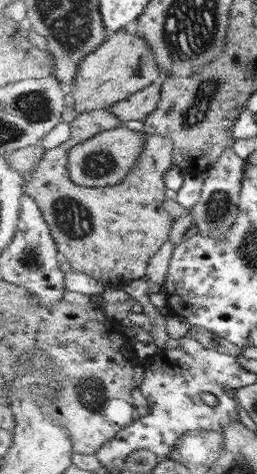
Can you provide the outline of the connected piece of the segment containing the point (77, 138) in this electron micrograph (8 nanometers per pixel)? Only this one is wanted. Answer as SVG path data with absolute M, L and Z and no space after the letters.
M110 109L89 111L79 114L71 123L71 137L62 145L49 149L41 164L37 166L35 180L31 178L31 186L26 188L27 194L31 195L41 206L45 220L53 231L59 245L61 256L70 261L73 269L86 272L94 278L114 287L121 287L144 278L147 268L151 264L151 258L167 244L175 218L165 210L165 188L167 187L168 174L175 166L174 140L163 135L148 135L147 146L137 163L137 167L129 174L129 177L118 186L102 187L92 190L87 186L79 186L72 180L69 169L71 164L71 151L75 146L83 144L97 136L100 132L119 127L123 121L119 121L116 114Z

